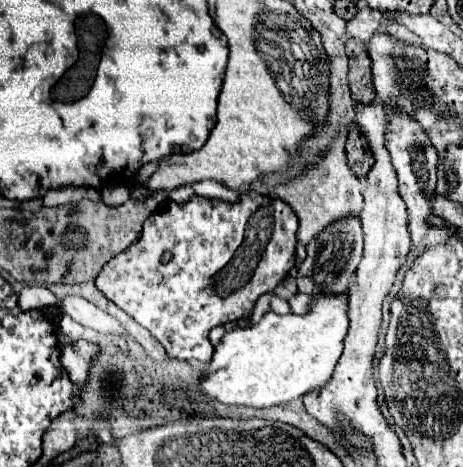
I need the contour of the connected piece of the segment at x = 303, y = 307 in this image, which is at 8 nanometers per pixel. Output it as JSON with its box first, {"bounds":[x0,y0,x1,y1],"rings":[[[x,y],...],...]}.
{"bounds":[289,292,311,314],"rings":[[[297,292],[293,298],[289,298],[289,306],[295,314],[305,314],[309,310],[309,302],[311,302],[311,296],[301,294],[301,292]]]}

